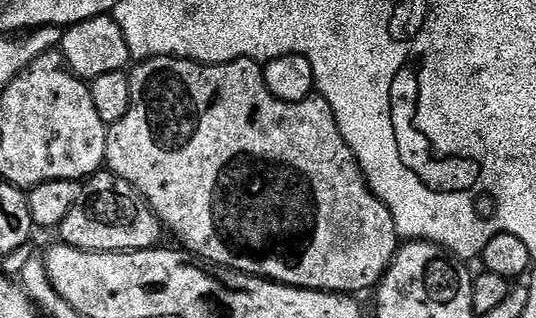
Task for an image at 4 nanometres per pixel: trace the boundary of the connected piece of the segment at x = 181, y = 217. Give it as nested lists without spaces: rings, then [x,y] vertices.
[[[155,56],[153,60],[139,61],[135,67],[130,72],[130,110],[126,110],[126,118],[122,118],[122,122],[111,125],[108,130],[106,168],[113,176],[140,191],[140,195],[160,219],[161,225],[176,235],[175,243],[183,251],[216,268],[230,268],[234,272],[260,276],[263,280],[274,280],[277,284],[289,284],[295,288],[361,294],[367,288],[372,290],[379,285],[396,256],[398,233],[394,218],[384,202],[370,190],[364,171],[356,161],[356,155],[338,130],[334,110],[324,101],[323,96],[313,94],[302,102],[282,102],[274,98],[274,94],[270,94],[266,86],[264,69],[255,60],[197,64],[195,60],[179,60],[177,56]]]

